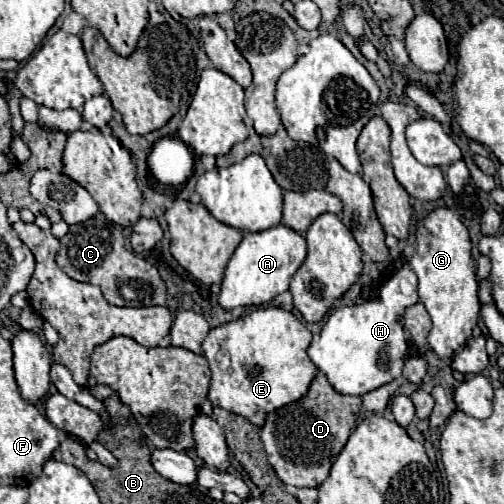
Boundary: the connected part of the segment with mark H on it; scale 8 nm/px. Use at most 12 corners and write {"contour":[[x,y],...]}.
{"contour":[[418,278],[336,308],[308,356],[340,394],[402,378]]}

